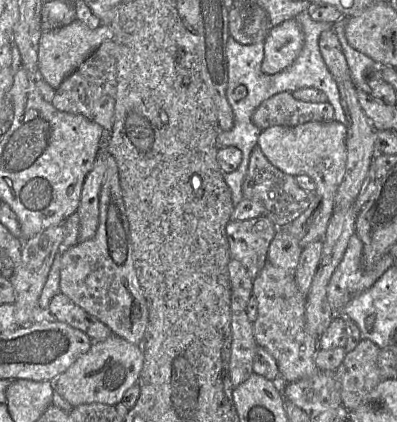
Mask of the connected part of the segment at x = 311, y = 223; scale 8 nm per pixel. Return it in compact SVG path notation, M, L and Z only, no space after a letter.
M336 120L307 122L293 127L272 126L262 130L259 135L257 145L272 165L289 175L308 175L316 184L309 207L295 221L281 228L298 240L301 249L324 240L333 214L334 198L345 174L346 139L347 126Z

